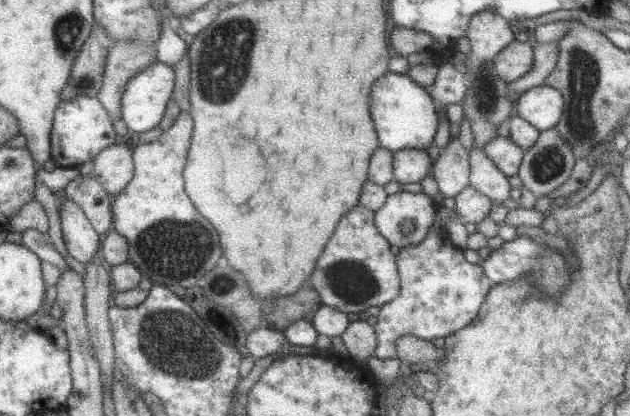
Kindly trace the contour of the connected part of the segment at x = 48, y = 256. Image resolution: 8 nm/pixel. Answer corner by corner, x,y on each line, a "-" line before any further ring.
28,229
20,233
19,242
38,255
42,263
50,263
56,266
62,273
68,272
71,269
70,265
64,260
64,257
56,250
48,232
40,233
40,231

